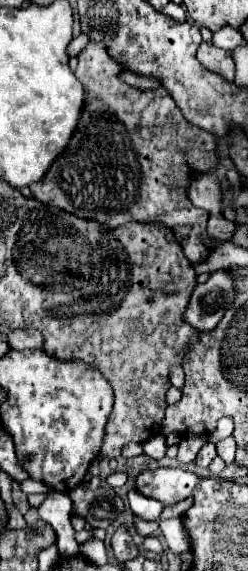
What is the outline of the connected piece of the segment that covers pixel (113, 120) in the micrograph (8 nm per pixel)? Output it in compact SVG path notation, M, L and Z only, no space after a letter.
M89 42L79 54L75 76L85 88L81 118L65 150L45 176L29 186L33 198L109 226L131 220L161 222L175 230L185 256L201 262L219 242L207 236L209 214L191 204L187 188L191 168L207 174L217 166L215 136L191 126L165 88L131 88L117 78L119 70L121 64L113 62L101 44Z

